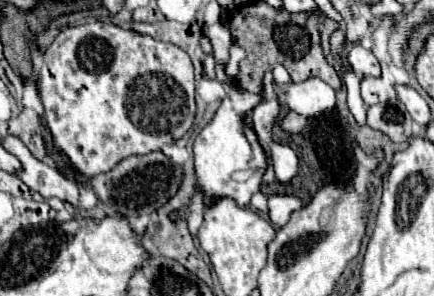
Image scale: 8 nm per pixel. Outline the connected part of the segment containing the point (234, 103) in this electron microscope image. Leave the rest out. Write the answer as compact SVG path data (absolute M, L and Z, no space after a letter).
M238 45L230 49L230 61L226 65L226 77L230 83L222 83L226 89L226 97L222 99L220 109L214 119L198 133L194 139L194 173L196 173L196 189L204 193L204 205L212 205L224 197L236 201L238 207L248 207L250 197L260 191L262 175L268 169L268 157L262 145L258 143L256 133L244 125L246 115L262 101L260 95L246 93L238 85L238 63L246 57L246 51Z

